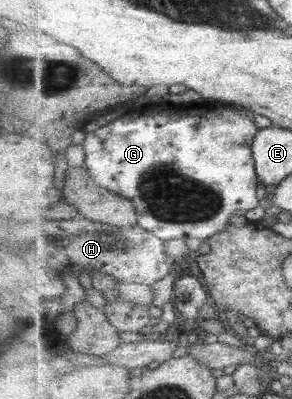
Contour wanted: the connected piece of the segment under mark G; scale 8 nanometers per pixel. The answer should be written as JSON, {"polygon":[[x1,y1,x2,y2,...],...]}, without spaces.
{"polygon":[[161,102,161,104,153,104,153,106,147,106,147,108,133,111,133,114,129,113,125,116,115,119,113,122,103,125,103,127,95,129,93,132,88,132,80,137,83,142,86,152,85,167,89,170,93,179,97,181,99,186,112,190,113,193,119,194,124,198,127,198,135,207,137,215,139,216,139,225,145,228,148,232,154,234,161,241,167,242,169,240,185,240,185,239,199,239,206,240,206,242,213,236,220,234,221,232,229,229,229,218,233,214,237,214,239,210,248,211,253,210,259,206,261,199,257,198,257,184,259,184,259,175,257,175,256,160,253,157,253,143,257,138,257,133,261,131,254,122,254,112,249,108,243,108,243,106,236,106,228,103,218,102,205,102,200,105,196,105,193,110,185,110,183,106,177,106,175,108,175,114,171,112,167,116,167,104]]}

